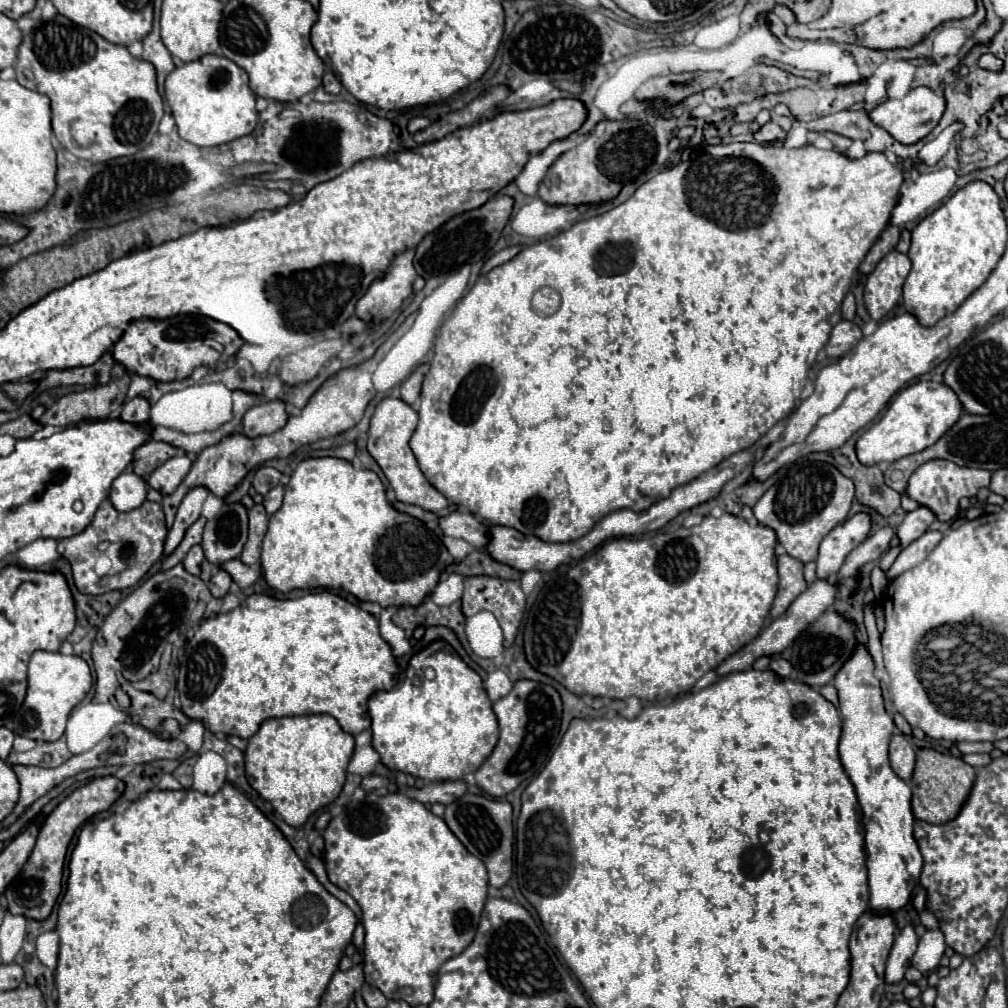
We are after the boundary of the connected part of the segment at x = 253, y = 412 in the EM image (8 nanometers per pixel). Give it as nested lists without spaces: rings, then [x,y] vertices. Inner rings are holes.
[[[273,399],[273,401],[263,401],[263,403],[247,409],[241,425],[243,425],[243,435],[253,439],[259,435],[275,433],[285,423],[287,423],[285,403],[279,399]]]

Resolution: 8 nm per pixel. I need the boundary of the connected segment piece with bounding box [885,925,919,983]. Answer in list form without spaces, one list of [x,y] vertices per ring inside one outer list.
[[[907,925],[901,929],[899,937],[893,943],[893,949],[887,959],[887,969],[885,969],[885,981],[887,983],[897,983],[903,979],[907,967],[911,965],[911,957],[917,949],[917,935],[913,925]]]

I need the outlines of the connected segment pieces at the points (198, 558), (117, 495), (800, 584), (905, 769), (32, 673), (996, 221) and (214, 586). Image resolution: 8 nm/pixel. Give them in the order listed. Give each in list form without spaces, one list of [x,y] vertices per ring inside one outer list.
[[[193,545],[191,549],[189,549],[189,553],[185,555],[185,559],[183,559],[183,567],[191,573],[191,575],[199,575],[201,573],[201,561],[203,561],[205,557],[203,557],[203,549],[201,549],[201,545]]]
[[[125,471],[113,481],[109,499],[113,501],[115,509],[129,511],[129,509],[137,509],[137,505],[145,501],[145,495],[147,495],[145,479],[133,471]]]
[[[781,555],[777,559],[777,569],[779,569],[779,589],[771,607],[773,617],[779,617],[781,613],[785,613],[785,609],[795,601],[795,597],[807,589],[801,561],[793,559],[791,555]]]
[[[895,733],[891,737],[891,745],[889,745],[889,761],[893,771],[903,779],[909,781],[915,769],[915,749],[913,745],[907,741],[905,735]]]
[[[35,651],[29,659],[27,671],[27,697],[17,713],[15,731],[35,741],[57,741],[63,731],[71,709],[85,699],[93,685],[91,669],[79,655],[63,655],[59,651]]]
[[[973,181],[959,191],[955,191],[947,203],[935,209],[931,215],[921,219],[913,229],[909,259],[911,271],[903,285],[903,305],[909,313],[917,315],[923,325],[935,325],[945,315],[951,315],[977,287],[985,283],[989,273],[995,269],[997,261],[1001,259],[1007,243],[1007,223],[1003,209],[999,205],[999,197],[991,185],[985,181]]]
[[[219,569],[219,571],[209,579],[209,589],[211,589],[213,597],[223,597],[223,595],[227,595],[229,585],[231,585],[231,577],[229,577],[229,573],[223,571],[223,569]]]

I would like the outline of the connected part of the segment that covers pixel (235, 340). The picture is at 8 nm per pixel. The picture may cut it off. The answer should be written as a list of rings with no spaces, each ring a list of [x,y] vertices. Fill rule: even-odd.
[[[177,315],[163,321],[131,321],[121,339],[113,345],[113,359],[121,363],[131,375],[145,375],[155,381],[175,381],[189,377],[195,367],[217,367],[219,361],[227,361],[231,355],[235,355],[241,345],[243,339],[225,323],[203,315]],[[207,339],[213,339],[217,345],[221,345],[221,355],[219,347],[211,347]]]

